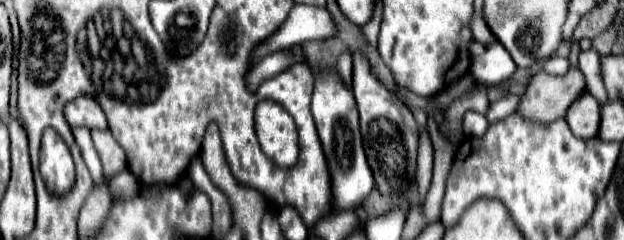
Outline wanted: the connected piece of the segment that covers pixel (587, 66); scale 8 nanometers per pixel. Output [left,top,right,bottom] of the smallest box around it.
[578,50,608,104]

